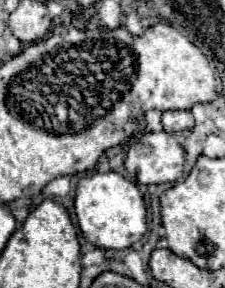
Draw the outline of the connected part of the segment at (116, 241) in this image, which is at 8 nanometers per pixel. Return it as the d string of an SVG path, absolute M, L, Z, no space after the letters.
M94 172L90 176L84 176L78 180L76 186L76 216L78 226L88 242L92 242L98 248L112 248L122 250L138 242L148 226L146 226L146 206L144 196L140 194L138 186L124 178L118 172Z

